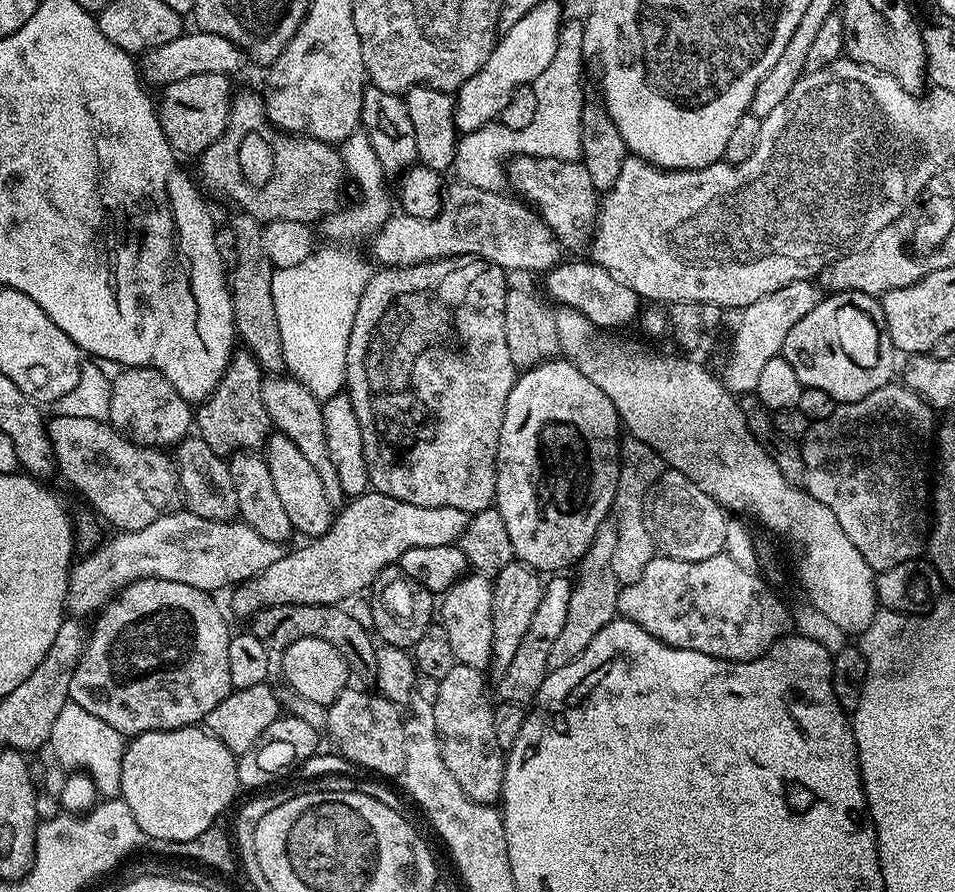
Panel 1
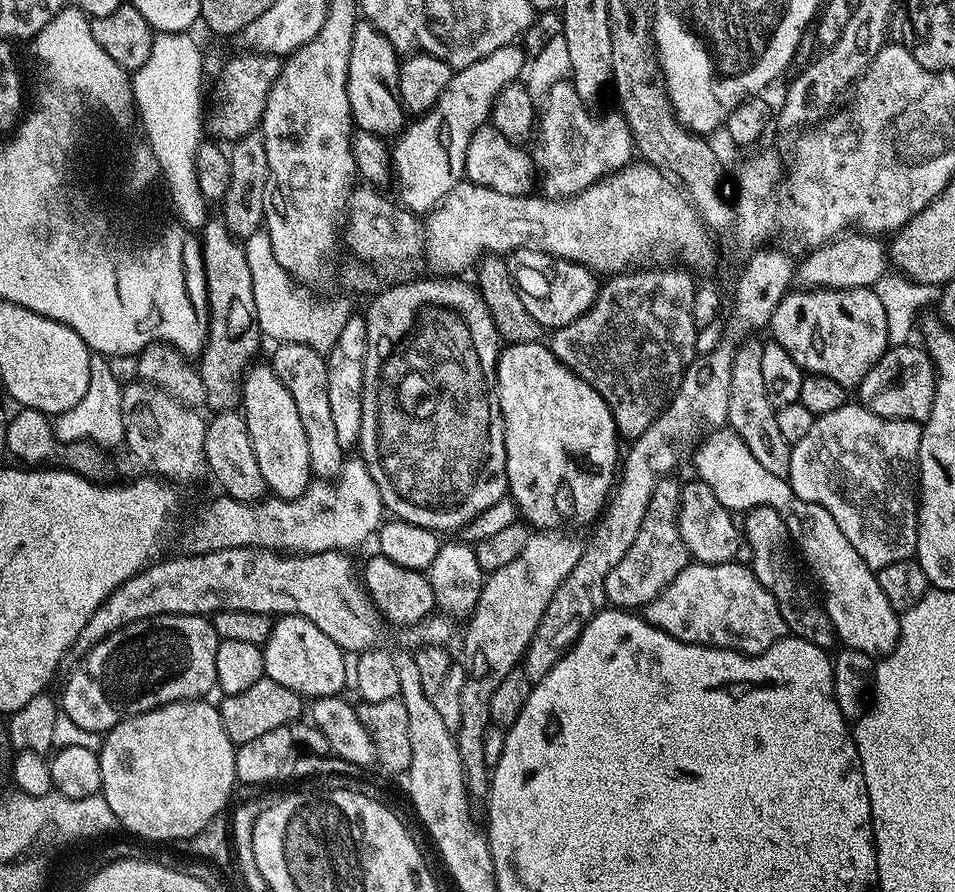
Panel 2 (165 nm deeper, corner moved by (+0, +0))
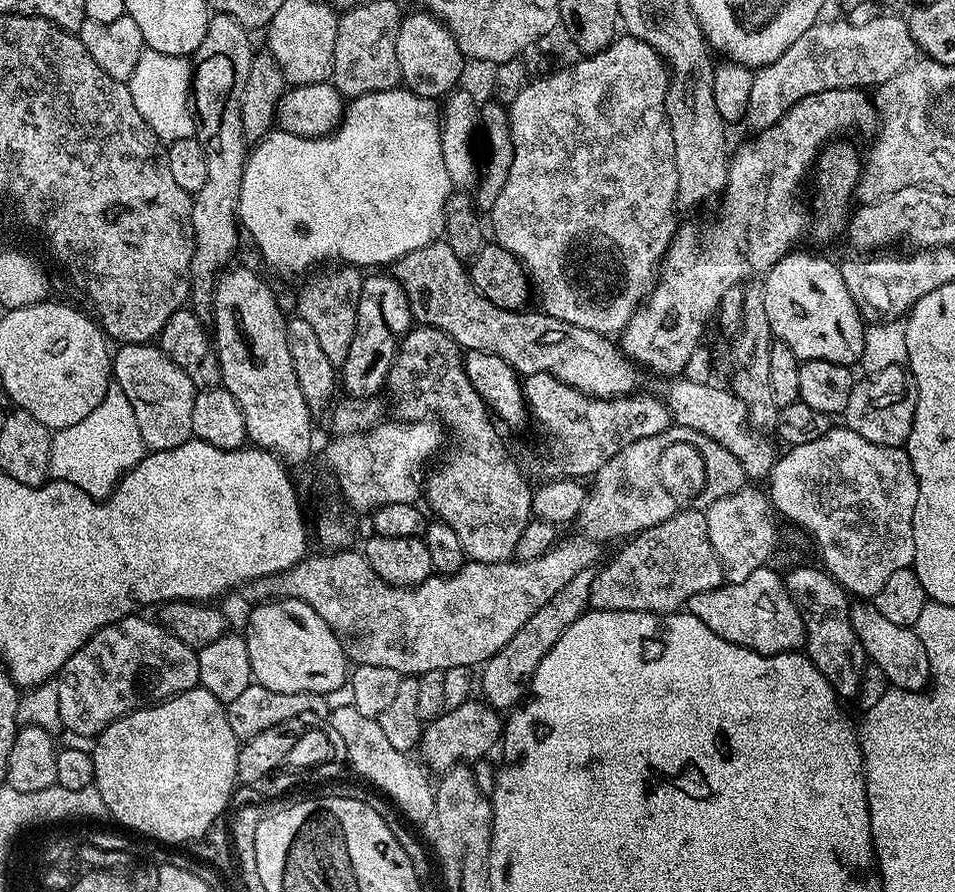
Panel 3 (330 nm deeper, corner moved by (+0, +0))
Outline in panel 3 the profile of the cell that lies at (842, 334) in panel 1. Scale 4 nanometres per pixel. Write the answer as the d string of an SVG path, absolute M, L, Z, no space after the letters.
M789 251L763 277L764 305L766 318L770 318L770 330L779 343L790 346L800 361L821 360L835 364L856 366L863 358L866 321L860 317L861 305L850 294L840 273L837 261L827 260L824 256L811 256L808 252Z

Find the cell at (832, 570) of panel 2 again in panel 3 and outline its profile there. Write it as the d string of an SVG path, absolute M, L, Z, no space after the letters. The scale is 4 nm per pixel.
M872 602L853 603L850 615L854 634L858 634L858 642L862 642L865 656L881 668L891 687L900 688L903 692L922 692L929 687L932 675L930 662L926 658L926 646L922 646L922 638L918 638L915 628L889 622L882 614L878 614Z

